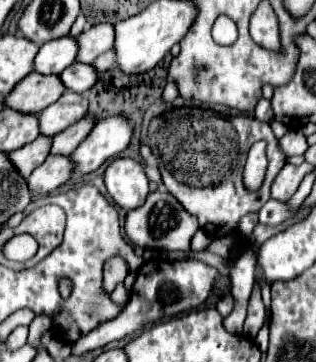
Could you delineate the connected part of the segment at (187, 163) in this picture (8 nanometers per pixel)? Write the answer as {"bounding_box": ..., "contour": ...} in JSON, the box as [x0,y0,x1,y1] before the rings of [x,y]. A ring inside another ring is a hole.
{"bounding_box":[147,106,285,238],"contour":[[[195,106],[169,108],[151,120],[147,140],[153,156],[159,160],[165,188],[185,206],[185,210],[189,210],[189,214],[197,216],[199,226],[211,238],[237,232],[237,222],[241,216],[259,212],[269,200],[273,178],[285,164],[285,154],[279,150],[271,126],[243,114],[223,116],[219,112]],[[259,140],[267,142],[269,166],[261,190],[249,192],[241,182],[241,174],[249,148]]]}

